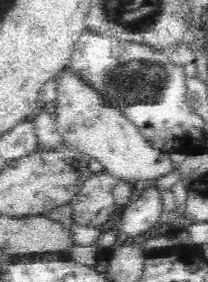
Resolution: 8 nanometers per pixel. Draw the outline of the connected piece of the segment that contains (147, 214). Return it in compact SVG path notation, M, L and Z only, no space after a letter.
M147 188L135 202L126 204L119 218L103 226L102 231L123 234L129 238L143 236L144 232L160 220L162 207L157 188Z

